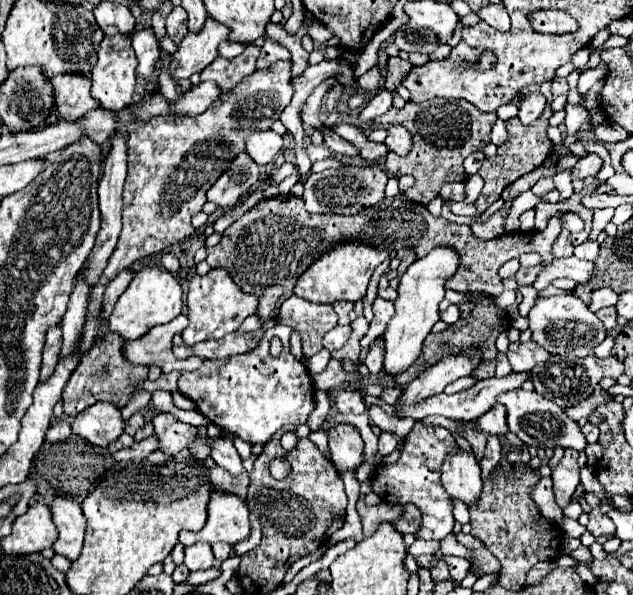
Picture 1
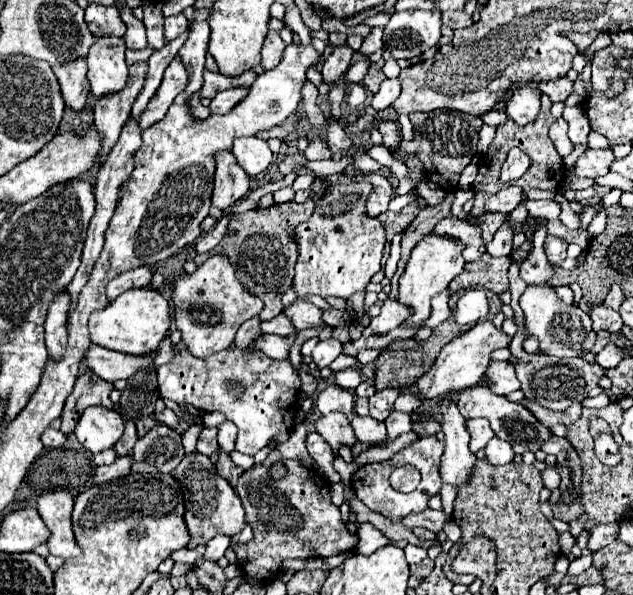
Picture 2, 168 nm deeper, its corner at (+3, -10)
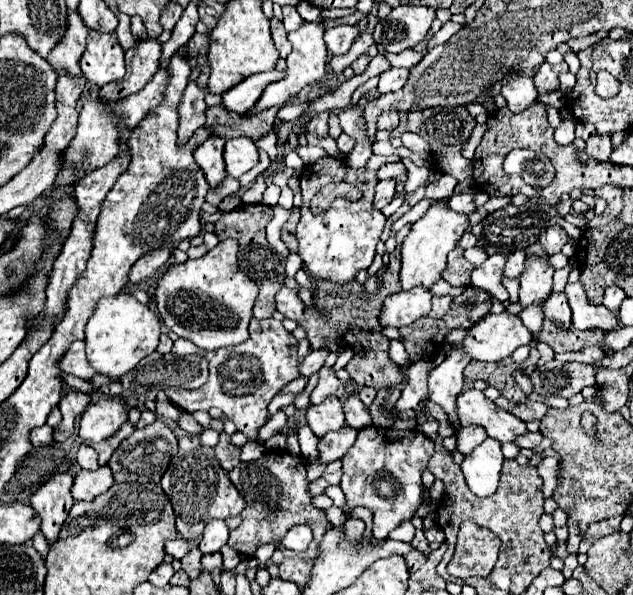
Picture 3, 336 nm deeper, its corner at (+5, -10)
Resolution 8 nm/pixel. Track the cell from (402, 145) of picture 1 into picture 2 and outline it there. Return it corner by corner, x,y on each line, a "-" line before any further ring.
379,120
377,126
375,126
381,136
383,136
383,144
387,148
393,148
393,146
399,146
401,142
401,134
399,134
399,126
395,120

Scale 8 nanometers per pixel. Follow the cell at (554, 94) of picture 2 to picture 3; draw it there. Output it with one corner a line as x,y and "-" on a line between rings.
545,62
539,68
539,72
533,76
533,82
535,82
539,94
551,94
551,92
555,92
559,88
559,74
561,72
567,72
567,64
565,62
557,64
557,66

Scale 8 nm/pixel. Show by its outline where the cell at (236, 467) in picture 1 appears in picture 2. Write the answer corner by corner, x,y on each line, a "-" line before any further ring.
203,426
201,434
199,434
199,442
197,442
197,450
201,454
211,454
211,452
219,452
219,444
217,444
217,428
209,428

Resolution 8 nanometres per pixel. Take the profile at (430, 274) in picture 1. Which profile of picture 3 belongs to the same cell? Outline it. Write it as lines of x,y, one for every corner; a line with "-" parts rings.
447,204
441,206
431,206
423,218
419,218
413,226
407,238
403,240
401,246
401,288
409,290
415,288
417,284
431,288
437,280
443,278
443,272
447,270
447,254
457,248
461,236
469,228
469,220
463,214
455,214
447,208

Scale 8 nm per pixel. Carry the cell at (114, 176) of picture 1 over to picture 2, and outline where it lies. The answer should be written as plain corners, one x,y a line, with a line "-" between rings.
139,62
129,66
129,80
123,90
111,92
107,96
101,96
95,102
95,126
103,136
103,152
101,162
107,158
109,150
117,144
123,124
131,116
131,106
137,100
137,96
143,90
147,78
147,62

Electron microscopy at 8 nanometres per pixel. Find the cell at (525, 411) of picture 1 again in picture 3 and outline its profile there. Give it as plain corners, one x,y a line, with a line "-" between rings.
475,388
463,390
457,396
457,414
459,414
461,426
471,426
471,424
483,426
487,434
499,440
501,444
513,442
517,436
523,436
529,432
523,420
499,408
481,390
475,390

